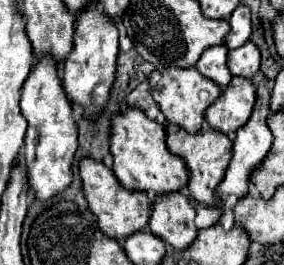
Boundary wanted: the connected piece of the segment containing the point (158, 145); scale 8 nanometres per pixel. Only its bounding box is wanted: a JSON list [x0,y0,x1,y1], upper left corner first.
[110,106,188,194]

